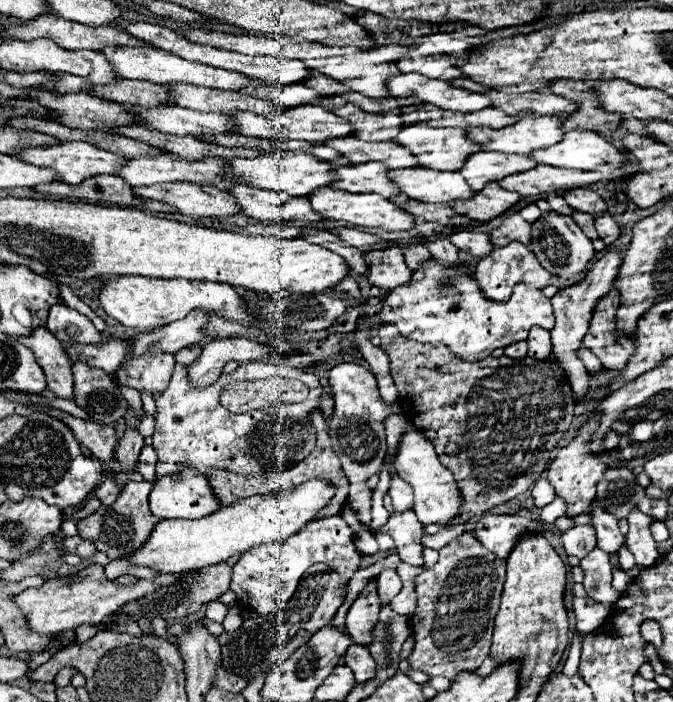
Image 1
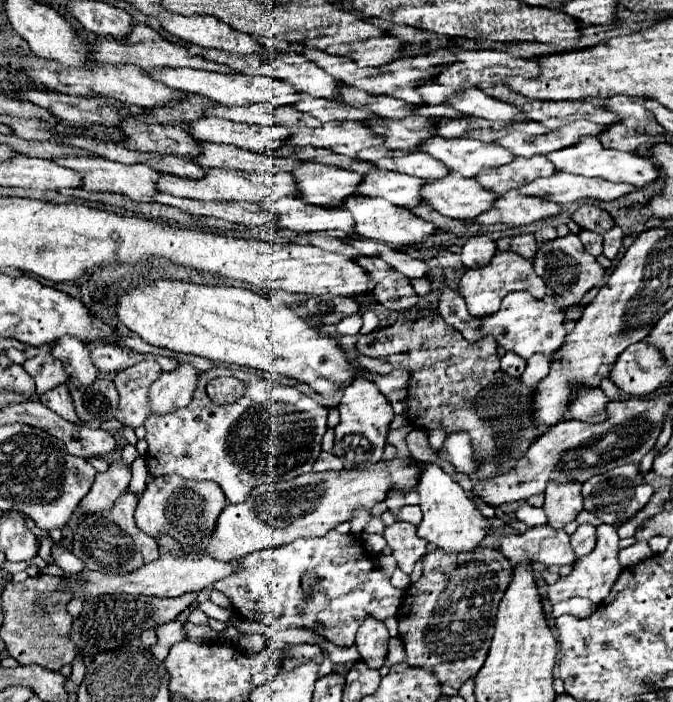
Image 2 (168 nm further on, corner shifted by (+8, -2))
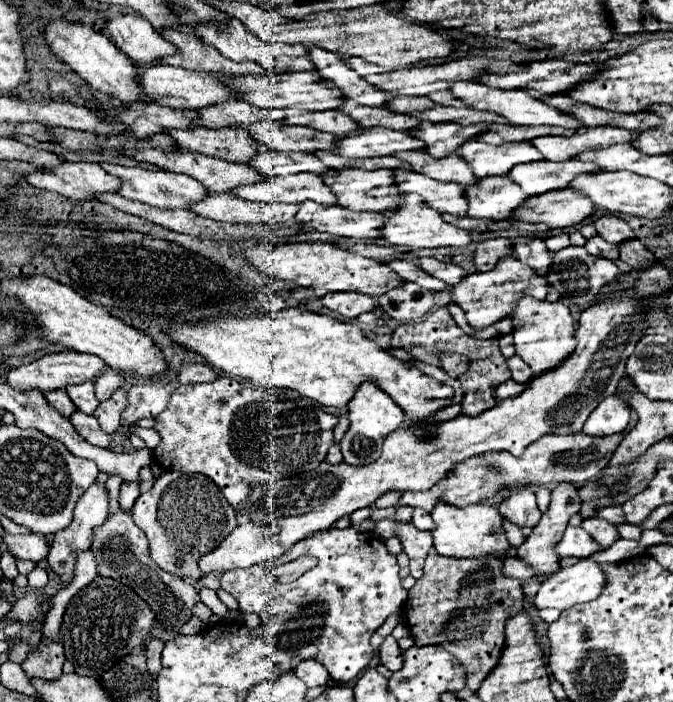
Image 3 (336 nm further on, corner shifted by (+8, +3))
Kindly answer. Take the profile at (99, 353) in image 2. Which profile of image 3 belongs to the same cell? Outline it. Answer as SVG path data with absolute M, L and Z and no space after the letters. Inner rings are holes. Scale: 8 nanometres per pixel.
M73 350L67 352L59 352L59 354L47 354L27 366L19 366L13 368L7 376L7 382L17 388L17 390L29 390L29 388L39 388L41 392L45 390L57 390L57 388L65 388L67 384L81 384L85 380L95 378L97 374L101 374L107 368L107 364L103 360L99 360L97 356L91 354L79 354Z

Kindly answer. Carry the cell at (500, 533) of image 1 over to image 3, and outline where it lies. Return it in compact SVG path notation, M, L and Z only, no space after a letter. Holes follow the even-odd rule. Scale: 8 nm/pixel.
M573 526L565 528L561 542L555 546L555 554L559 558L563 558L563 556L587 558L587 556L595 554L597 550L601 550L601 546L597 546L583 528L573 528Z

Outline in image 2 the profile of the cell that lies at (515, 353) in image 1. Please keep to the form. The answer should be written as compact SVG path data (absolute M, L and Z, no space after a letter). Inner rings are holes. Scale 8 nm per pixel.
M505 353L505 357L501 357L501 371L511 375L511 377L521 377L523 369L525 369L527 361L523 357L519 357L517 353Z

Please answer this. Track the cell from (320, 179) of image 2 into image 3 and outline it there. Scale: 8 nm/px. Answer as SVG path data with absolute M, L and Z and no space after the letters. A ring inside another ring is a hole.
M343 168L335 176L323 174L323 182L335 192L337 204L349 210L385 212L397 202L397 188L393 188L391 170L355 170Z

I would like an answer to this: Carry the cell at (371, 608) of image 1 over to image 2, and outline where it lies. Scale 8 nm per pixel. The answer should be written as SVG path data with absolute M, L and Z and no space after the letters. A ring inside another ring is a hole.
M367 617L367 621L363 621L363 625L359 627L355 645L357 645L363 661L371 669L381 669L385 665L387 643L389 643L387 627L379 625L379 621L371 621L371 617Z

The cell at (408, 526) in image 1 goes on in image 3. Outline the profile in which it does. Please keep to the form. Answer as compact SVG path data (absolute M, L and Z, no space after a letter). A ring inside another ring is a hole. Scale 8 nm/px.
M379 520L375 526L375 534L385 540L385 538L399 538L403 544L403 552L409 556L411 564L411 576L421 578L423 574L423 562L433 548L433 540L429 532L417 530L411 522L395 522L395 520Z

